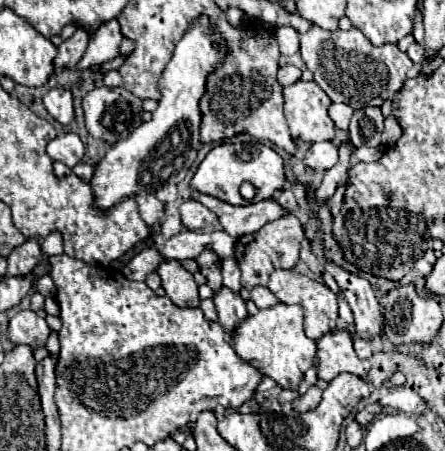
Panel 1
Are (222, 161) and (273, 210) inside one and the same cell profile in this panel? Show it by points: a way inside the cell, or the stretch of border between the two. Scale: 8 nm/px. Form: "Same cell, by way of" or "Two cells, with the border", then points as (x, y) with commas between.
Two cells, with the border (225, 202), (227, 202), (227, 204), (232, 204), (235, 206), (244, 206), (248, 203), (257, 203), (261, 200), (268, 200), (269, 198), (273, 198)

